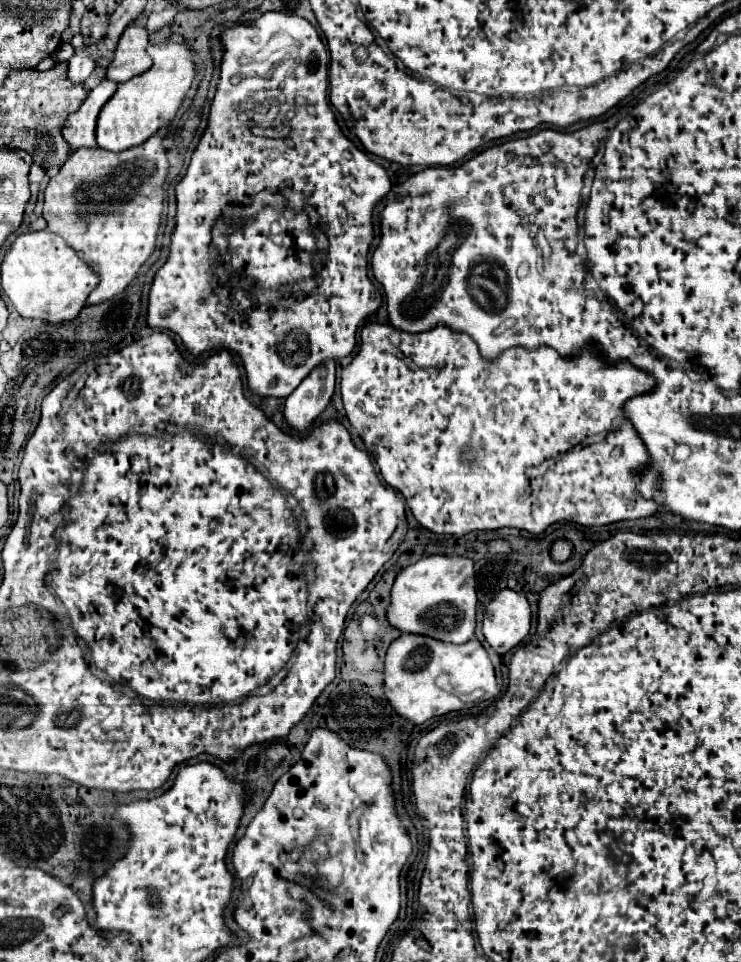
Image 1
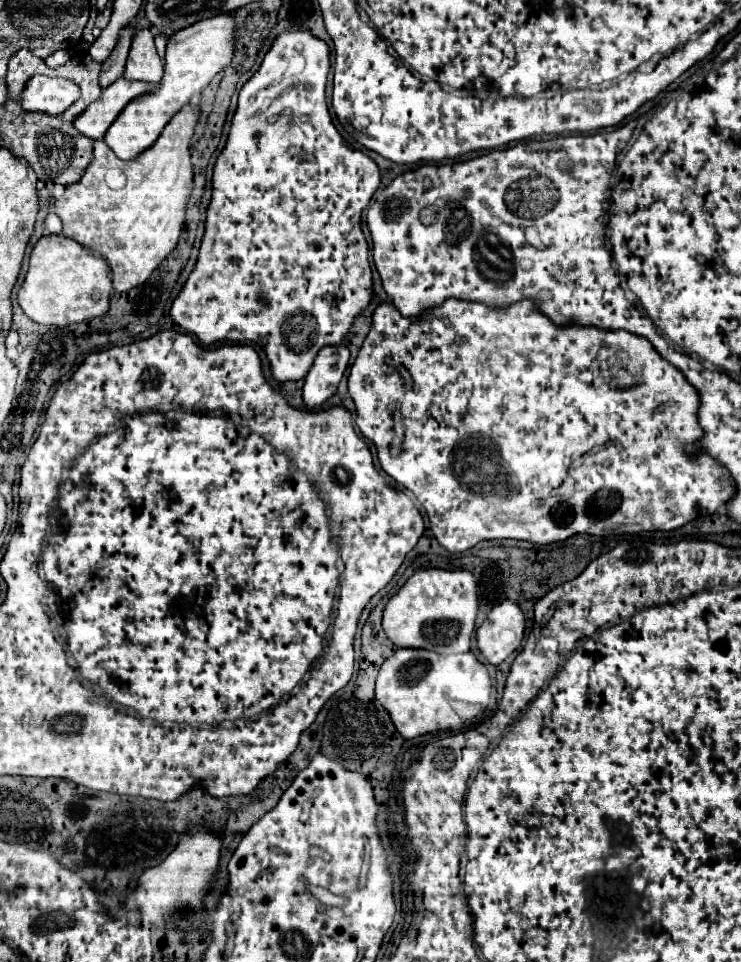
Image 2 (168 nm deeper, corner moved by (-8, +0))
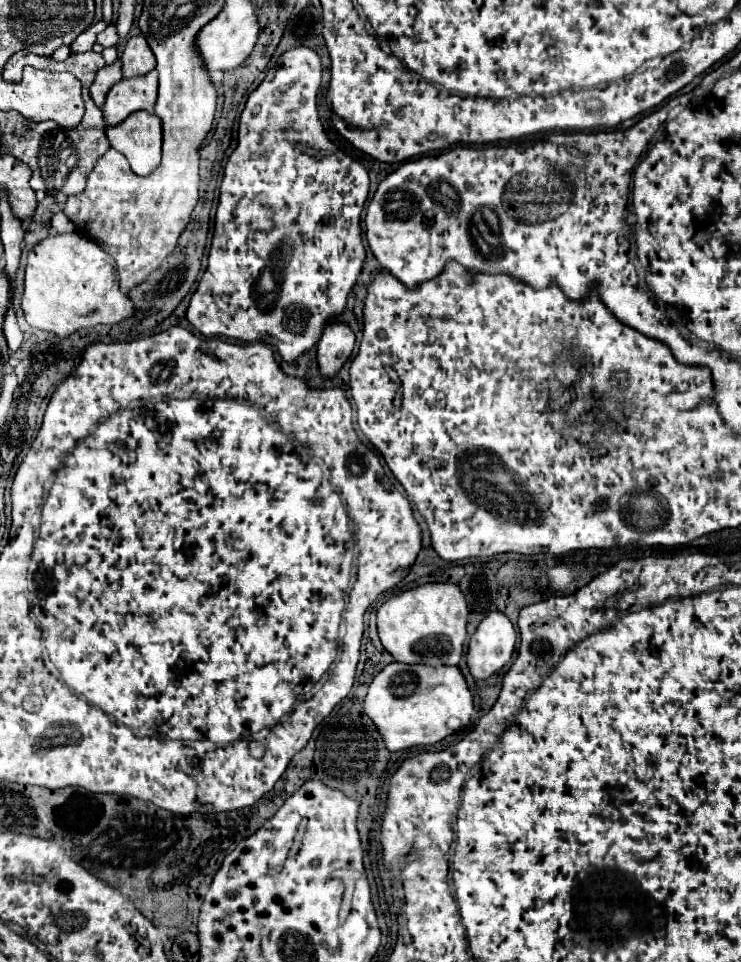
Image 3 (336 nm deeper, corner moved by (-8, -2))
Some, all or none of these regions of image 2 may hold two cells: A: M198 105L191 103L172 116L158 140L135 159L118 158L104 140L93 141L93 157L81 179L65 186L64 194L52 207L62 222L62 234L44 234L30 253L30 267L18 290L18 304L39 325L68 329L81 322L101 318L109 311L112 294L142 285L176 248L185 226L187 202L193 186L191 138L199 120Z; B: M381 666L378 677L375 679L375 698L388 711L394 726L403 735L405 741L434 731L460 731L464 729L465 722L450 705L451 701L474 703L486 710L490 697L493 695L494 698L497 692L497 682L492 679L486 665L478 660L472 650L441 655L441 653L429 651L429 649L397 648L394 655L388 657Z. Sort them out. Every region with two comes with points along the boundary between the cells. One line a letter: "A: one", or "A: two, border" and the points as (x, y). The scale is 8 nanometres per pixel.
A: two, border (61, 235), (73, 238), (107, 261), (113, 293)
B: one

